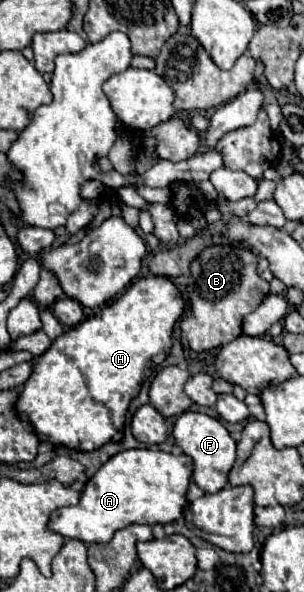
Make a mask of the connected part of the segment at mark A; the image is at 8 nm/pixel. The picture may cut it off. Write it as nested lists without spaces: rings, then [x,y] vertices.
[[[142,448],[124,450],[112,456],[88,482],[84,496],[76,506],[58,508],[50,514],[50,530],[64,538],[76,538],[86,544],[110,542],[114,534],[132,524],[170,524],[184,512],[186,492],[192,482],[194,462],[186,454]]]

